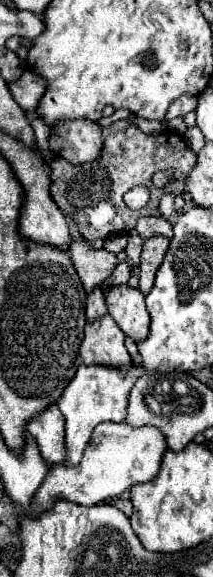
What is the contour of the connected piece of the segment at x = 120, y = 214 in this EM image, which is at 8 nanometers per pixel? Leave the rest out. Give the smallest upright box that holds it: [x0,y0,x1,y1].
[49,120,197,242]

